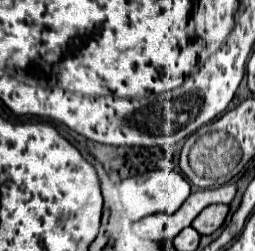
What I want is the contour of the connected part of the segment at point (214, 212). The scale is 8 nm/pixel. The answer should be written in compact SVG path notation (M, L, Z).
M214 204L204 208L204 212L200 212L200 216L192 222L192 228L196 228L200 234L214 234L226 220L230 212L230 206L226 204Z

